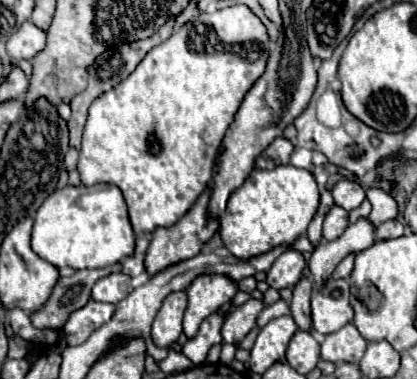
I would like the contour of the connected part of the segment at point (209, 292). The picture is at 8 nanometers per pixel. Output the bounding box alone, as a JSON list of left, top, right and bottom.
[184,275,236,339]

